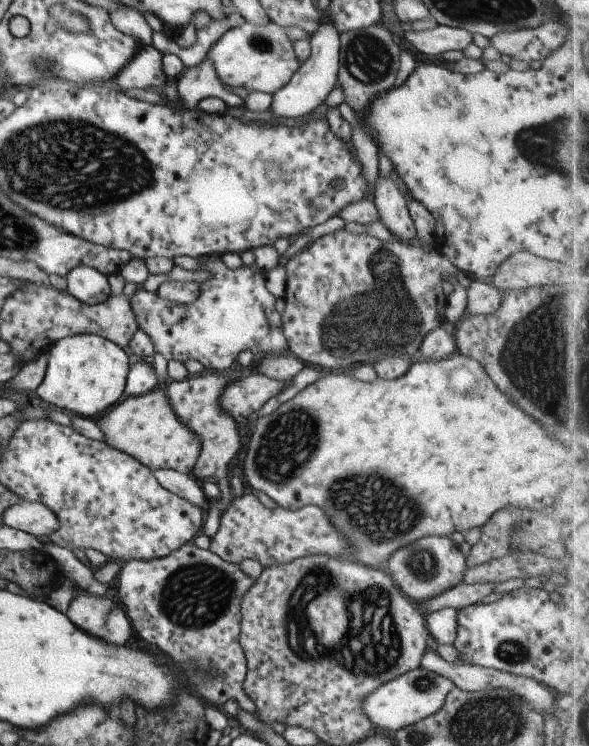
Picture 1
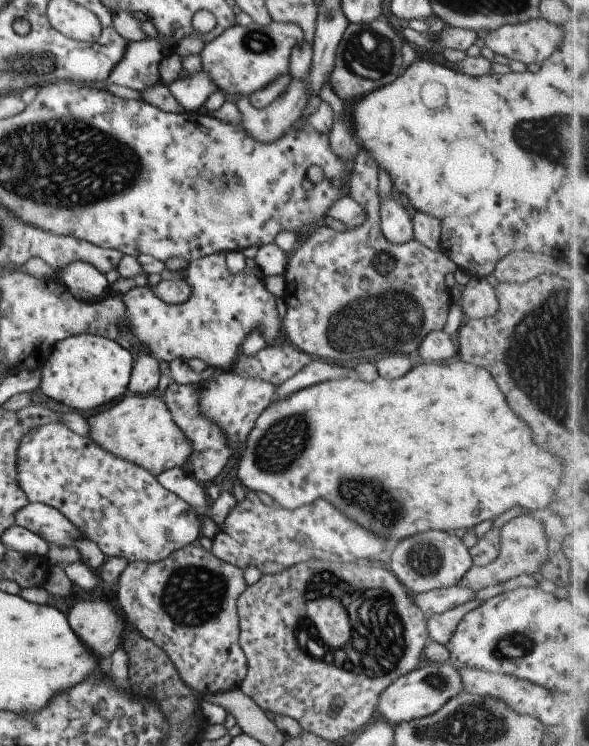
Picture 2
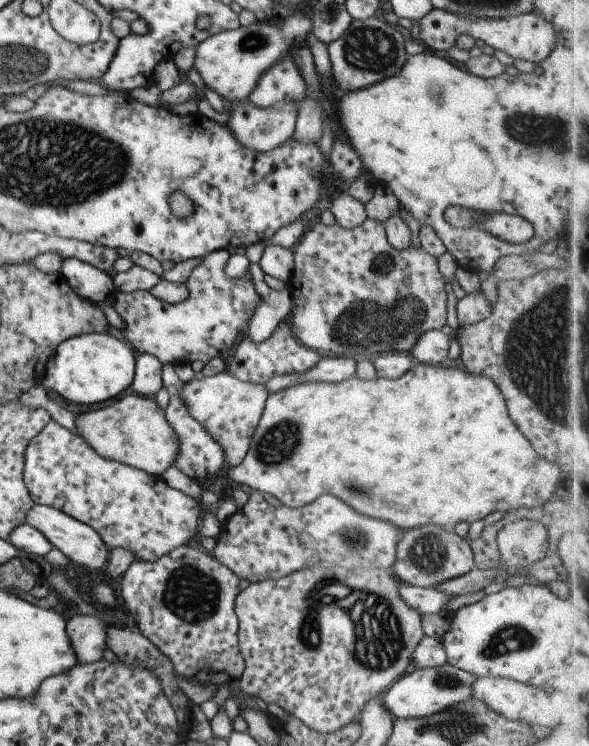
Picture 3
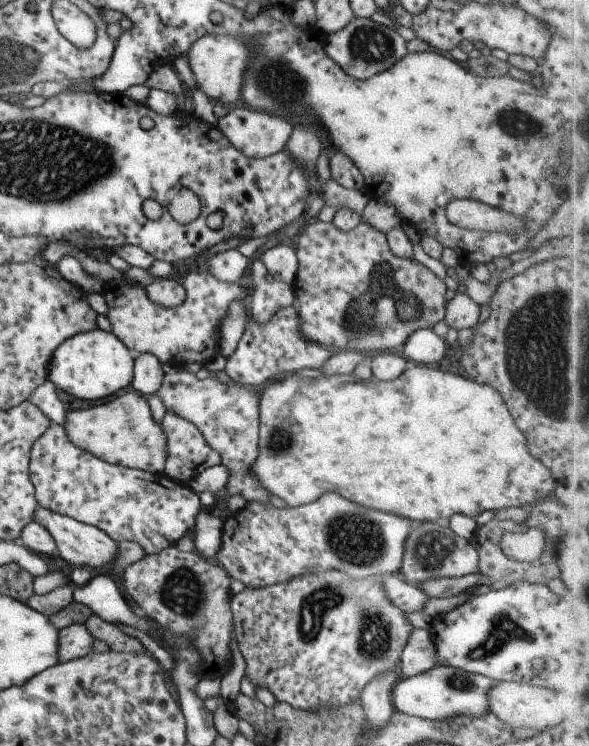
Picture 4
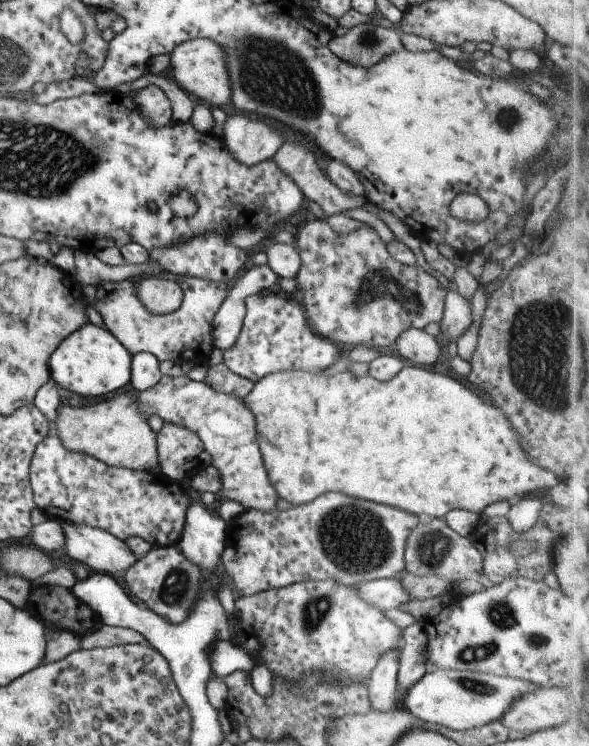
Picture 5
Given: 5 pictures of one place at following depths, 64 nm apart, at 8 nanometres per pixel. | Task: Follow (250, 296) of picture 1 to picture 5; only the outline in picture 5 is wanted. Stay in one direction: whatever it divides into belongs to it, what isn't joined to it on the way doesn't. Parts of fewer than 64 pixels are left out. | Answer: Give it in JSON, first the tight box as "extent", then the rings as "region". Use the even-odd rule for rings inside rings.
{"extent":[92,277,229,364],"region":[[[186,277],[180,283],[182,301],[179,308],[175,312],[156,317],[150,315],[136,299],[133,290],[134,282],[135,278],[102,282],[95,286],[92,305],[107,332],[110,332],[130,355],[137,351],[147,351],[159,362],[162,360],[174,363],[191,361],[198,364],[205,363],[205,358],[211,358],[210,350],[213,344],[211,344],[210,322],[225,300],[229,284]]]}

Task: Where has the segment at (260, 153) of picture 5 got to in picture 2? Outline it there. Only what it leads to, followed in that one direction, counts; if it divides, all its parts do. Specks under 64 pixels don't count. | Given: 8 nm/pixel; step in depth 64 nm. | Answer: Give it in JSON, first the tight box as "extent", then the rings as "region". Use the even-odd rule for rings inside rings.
{"extent":[234,78,309,143],"region":[[[292,78],[290,85],[272,103],[263,108],[251,106],[247,96],[234,96],[239,110],[239,126],[257,143],[272,143],[291,130],[293,122],[302,116],[309,90]]]}

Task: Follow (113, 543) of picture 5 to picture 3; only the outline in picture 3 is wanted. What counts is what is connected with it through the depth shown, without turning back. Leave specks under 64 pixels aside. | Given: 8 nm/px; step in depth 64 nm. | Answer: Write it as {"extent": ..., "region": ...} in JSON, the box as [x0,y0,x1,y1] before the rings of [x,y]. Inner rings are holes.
{"extent":[23,504,108,572],"region":[[[35,504],[27,511],[23,524],[25,523],[41,532],[70,563],[75,564],[75,566],[83,566],[86,572],[101,568],[103,563],[108,560],[108,548],[97,532],[90,526],[80,523],[57,509]]]}

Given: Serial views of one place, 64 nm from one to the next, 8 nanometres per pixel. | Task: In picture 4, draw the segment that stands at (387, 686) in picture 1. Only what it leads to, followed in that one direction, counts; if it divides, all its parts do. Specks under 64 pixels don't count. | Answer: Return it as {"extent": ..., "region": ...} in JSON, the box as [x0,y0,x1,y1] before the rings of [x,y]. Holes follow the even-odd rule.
{"extent":[391,665,496,721],"region":[[[437,665],[415,676],[397,681],[392,688],[391,700],[395,709],[406,715],[421,717],[428,721],[453,721],[464,715],[477,720],[490,712],[488,695],[496,684],[493,679],[468,673],[455,667]]]}

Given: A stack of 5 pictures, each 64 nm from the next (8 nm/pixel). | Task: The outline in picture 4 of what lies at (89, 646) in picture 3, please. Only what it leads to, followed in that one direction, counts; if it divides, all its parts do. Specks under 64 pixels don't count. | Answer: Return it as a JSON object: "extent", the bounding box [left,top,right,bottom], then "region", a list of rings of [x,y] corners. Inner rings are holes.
{"extent":[56,623,92,662],"region":[[[79,623],[69,624],[58,630],[58,648],[56,650],[56,660],[65,662],[75,657],[85,656],[91,653],[89,645],[92,636],[86,628]]]}

